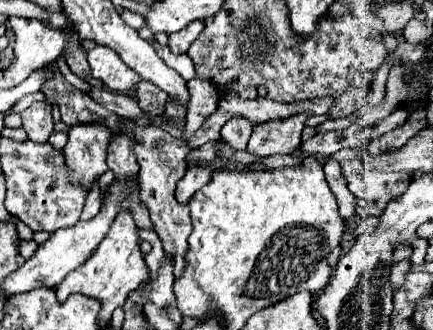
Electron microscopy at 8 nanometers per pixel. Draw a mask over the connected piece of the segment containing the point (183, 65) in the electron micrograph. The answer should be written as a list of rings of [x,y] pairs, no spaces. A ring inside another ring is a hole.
[[[151,40],[151,44],[155,46],[157,54],[165,60],[165,64],[167,64],[167,66],[171,66],[171,68],[175,68],[175,70],[185,78],[185,80],[195,78],[193,60],[191,60],[187,54],[183,54],[183,56],[175,56],[175,54],[171,54],[171,50],[169,50],[167,46],[161,46],[161,44],[157,44],[155,40]]]

